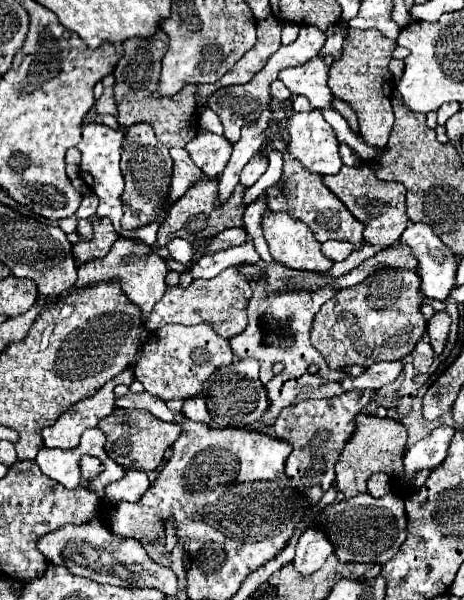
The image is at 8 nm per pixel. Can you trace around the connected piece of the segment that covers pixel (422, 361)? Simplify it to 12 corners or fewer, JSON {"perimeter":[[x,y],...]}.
{"perimeter":[[428,336],[416,344],[412,364],[426,374],[434,362]]}

